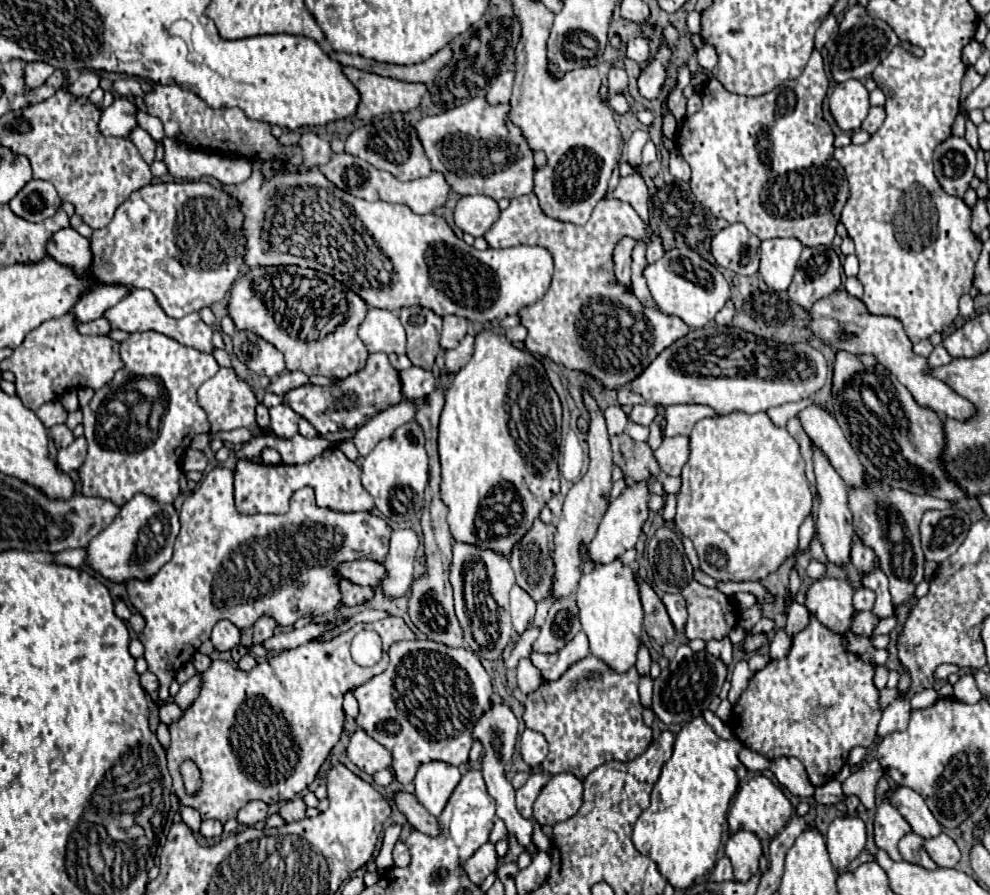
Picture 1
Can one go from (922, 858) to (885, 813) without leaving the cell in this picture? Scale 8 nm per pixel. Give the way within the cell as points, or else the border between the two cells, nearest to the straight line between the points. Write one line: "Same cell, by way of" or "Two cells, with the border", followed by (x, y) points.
Two cells, with the border (902, 860), (902, 855), (900, 854), (898, 848), (899, 841), (907, 833), (912, 832)

